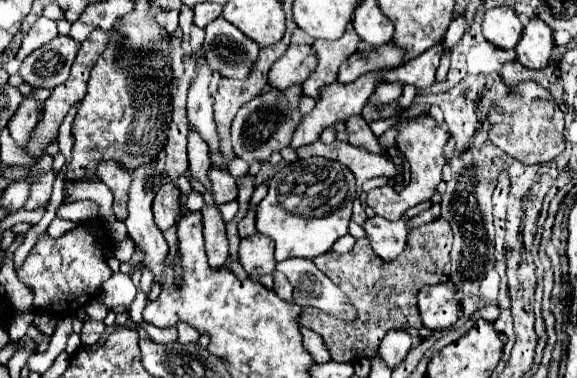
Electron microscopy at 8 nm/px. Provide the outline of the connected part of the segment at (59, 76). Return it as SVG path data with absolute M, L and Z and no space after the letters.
M58 35L50 43L28 55L22 61L18 73L22 75L24 83L34 89L54 89L70 77L70 67L74 63L78 49L80 45L74 39L70 39L68 35Z

